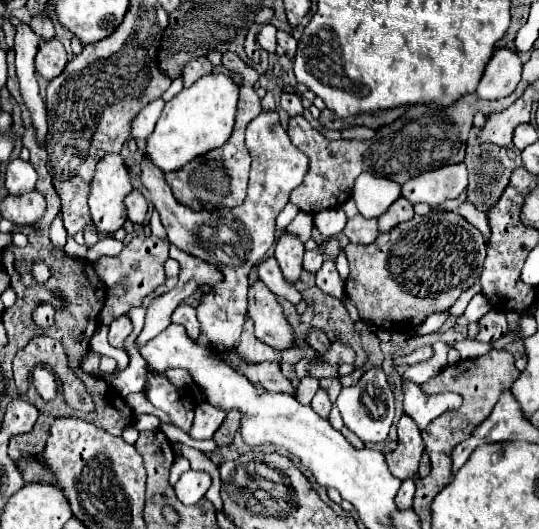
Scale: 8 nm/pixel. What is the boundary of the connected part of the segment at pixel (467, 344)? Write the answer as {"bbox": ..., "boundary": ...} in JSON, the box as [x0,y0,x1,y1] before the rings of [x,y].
{"bbox":[449,338,492,360],"boundary":[[[469,338],[455,344],[449,343],[449,346],[458,349],[463,360],[478,358],[492,349],[492,343],[478,342]]]}

